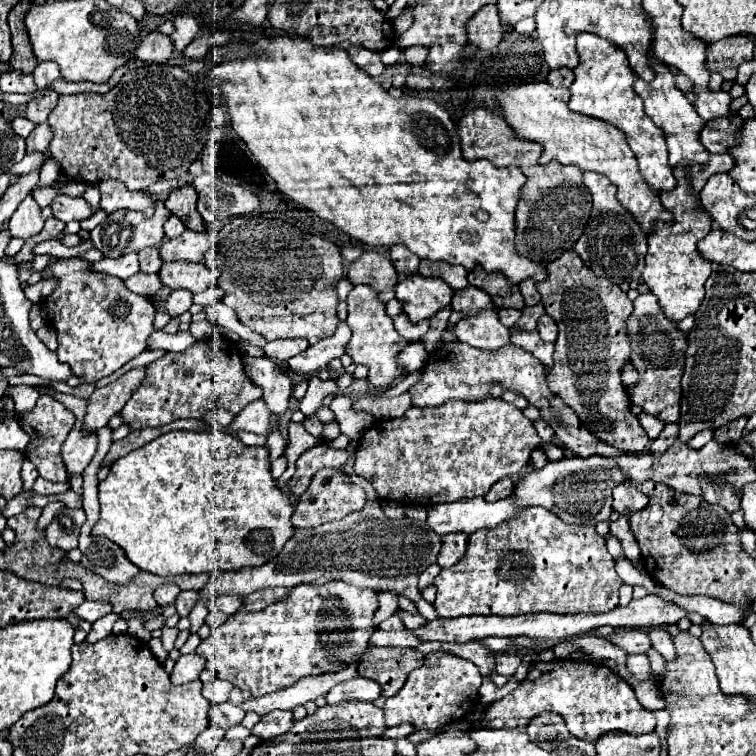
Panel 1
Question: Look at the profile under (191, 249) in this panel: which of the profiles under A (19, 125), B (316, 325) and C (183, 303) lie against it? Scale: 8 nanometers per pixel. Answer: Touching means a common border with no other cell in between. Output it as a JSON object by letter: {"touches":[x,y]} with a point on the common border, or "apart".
{"A":"apart","B":{"touches":[209,249]},"C":"apart"}

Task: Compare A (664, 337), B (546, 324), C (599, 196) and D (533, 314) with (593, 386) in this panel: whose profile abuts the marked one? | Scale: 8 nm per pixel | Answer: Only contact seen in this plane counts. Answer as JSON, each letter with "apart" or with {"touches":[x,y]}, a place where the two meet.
{"A":{"touches":[628,334]},"B":{"touches":[556,325]},"C":{"touches":[586,265]},"D":{"touches":[543,306]}}

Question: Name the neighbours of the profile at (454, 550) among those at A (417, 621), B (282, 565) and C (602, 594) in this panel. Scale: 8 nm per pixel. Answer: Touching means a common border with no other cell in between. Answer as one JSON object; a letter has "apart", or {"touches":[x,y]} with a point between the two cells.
{"A":"apart","B":{"touches":[440,549]},"C":{"touches":[462,556]}}

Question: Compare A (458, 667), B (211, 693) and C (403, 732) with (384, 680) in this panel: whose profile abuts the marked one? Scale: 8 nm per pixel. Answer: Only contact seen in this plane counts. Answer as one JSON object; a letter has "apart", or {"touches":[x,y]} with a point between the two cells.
{"A":{"touches":[406,678]},"B":"apart","C":"apart"}

